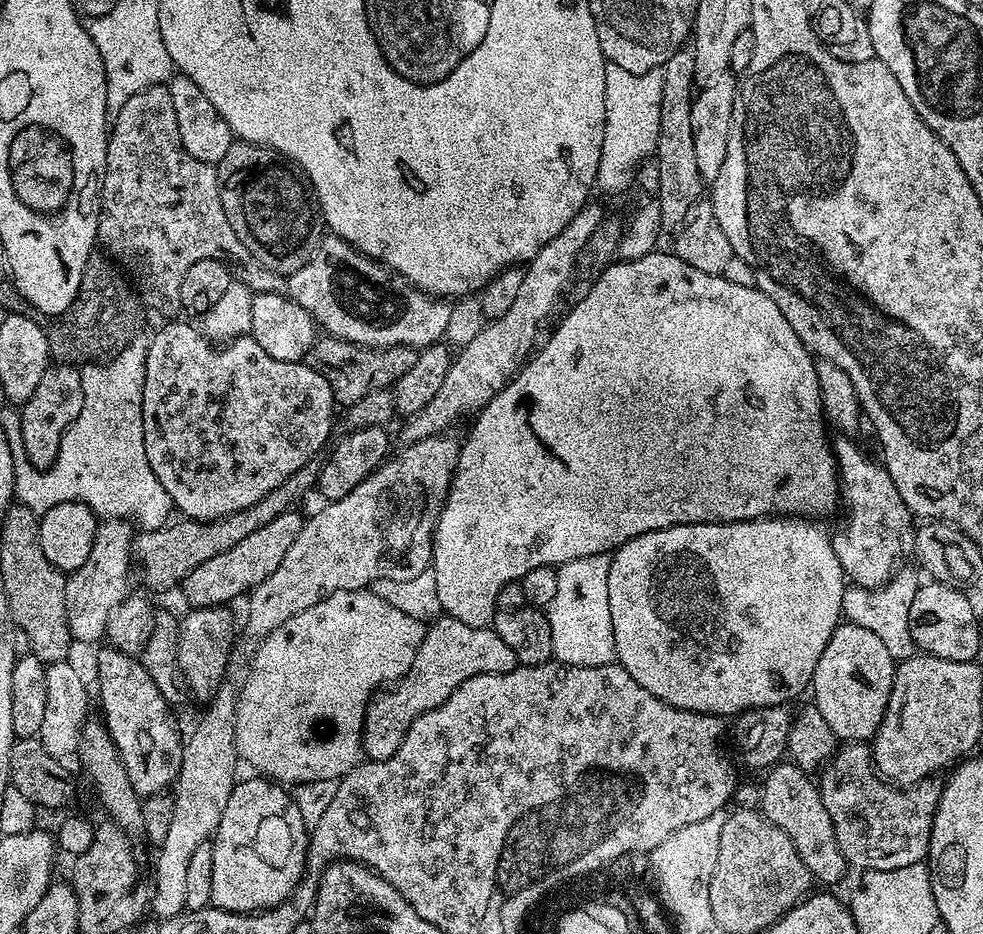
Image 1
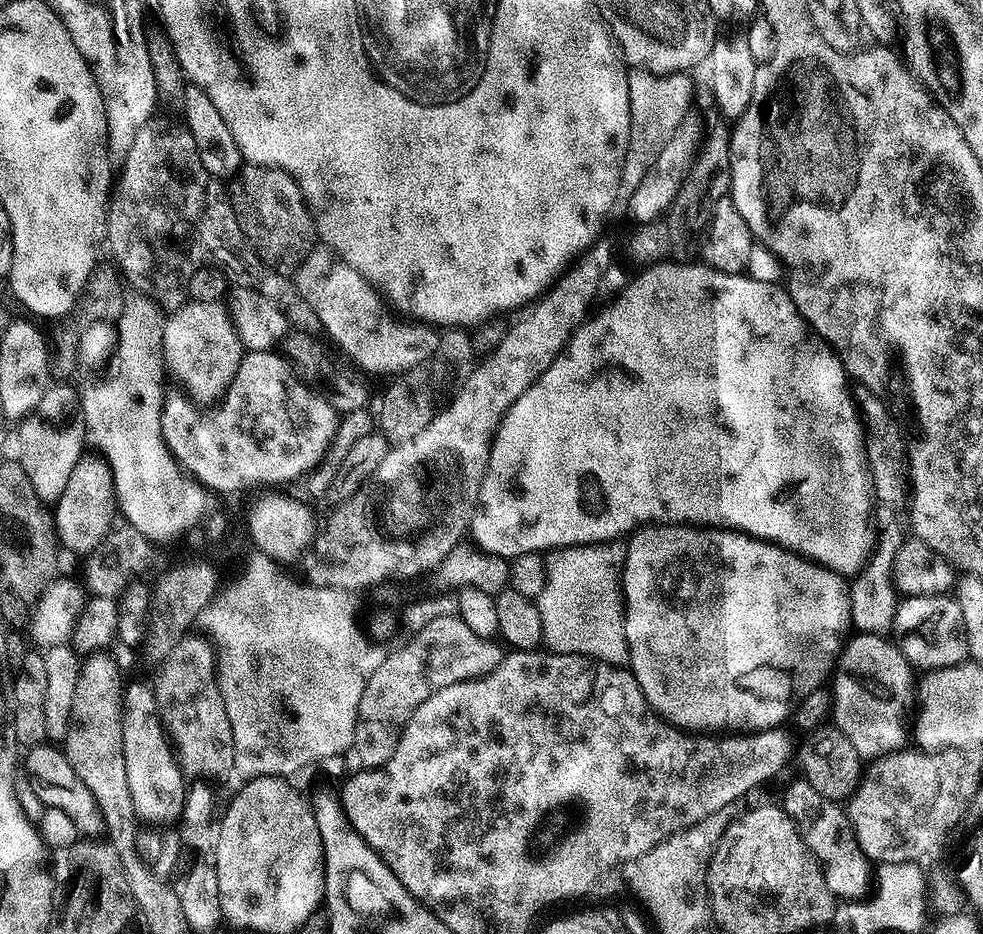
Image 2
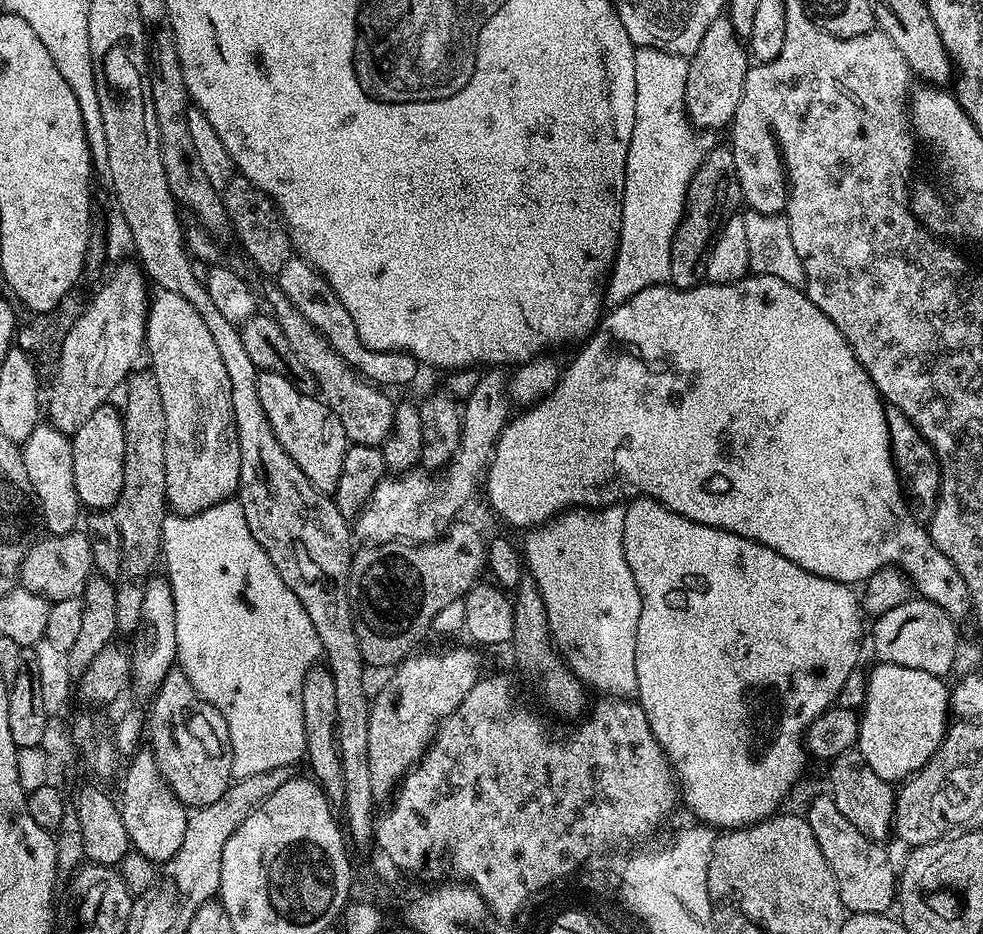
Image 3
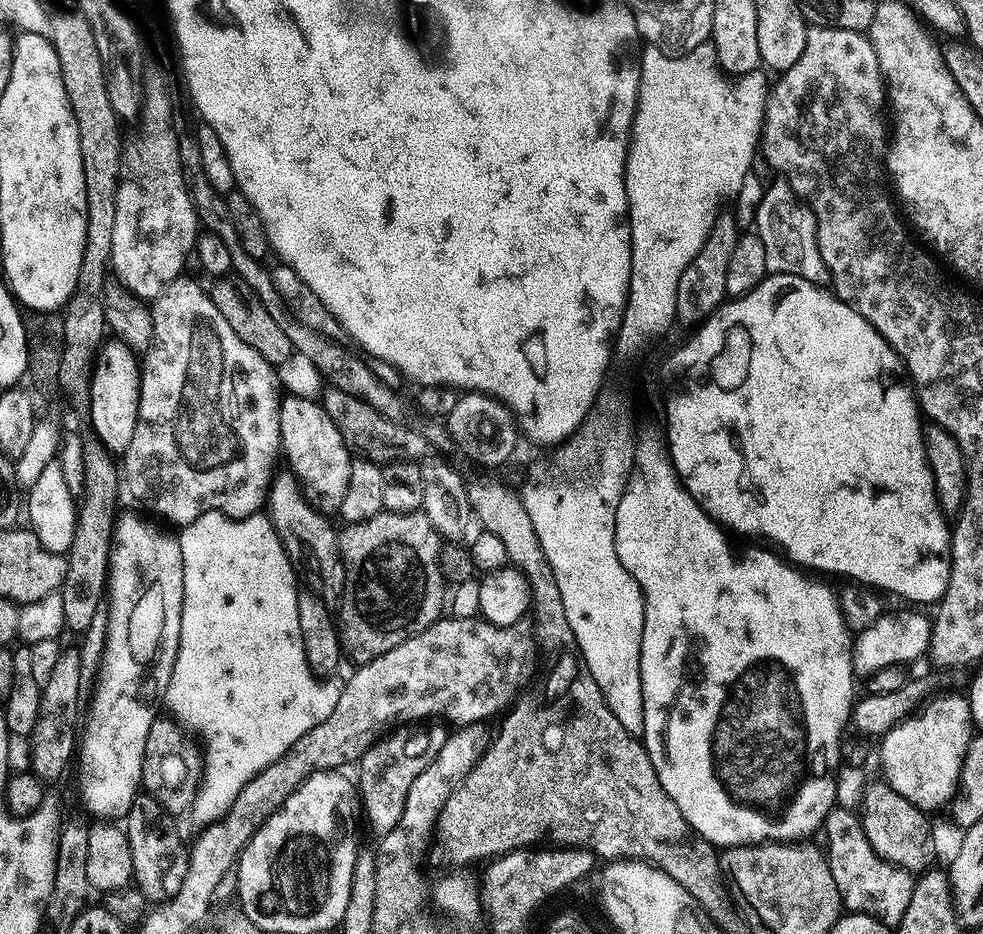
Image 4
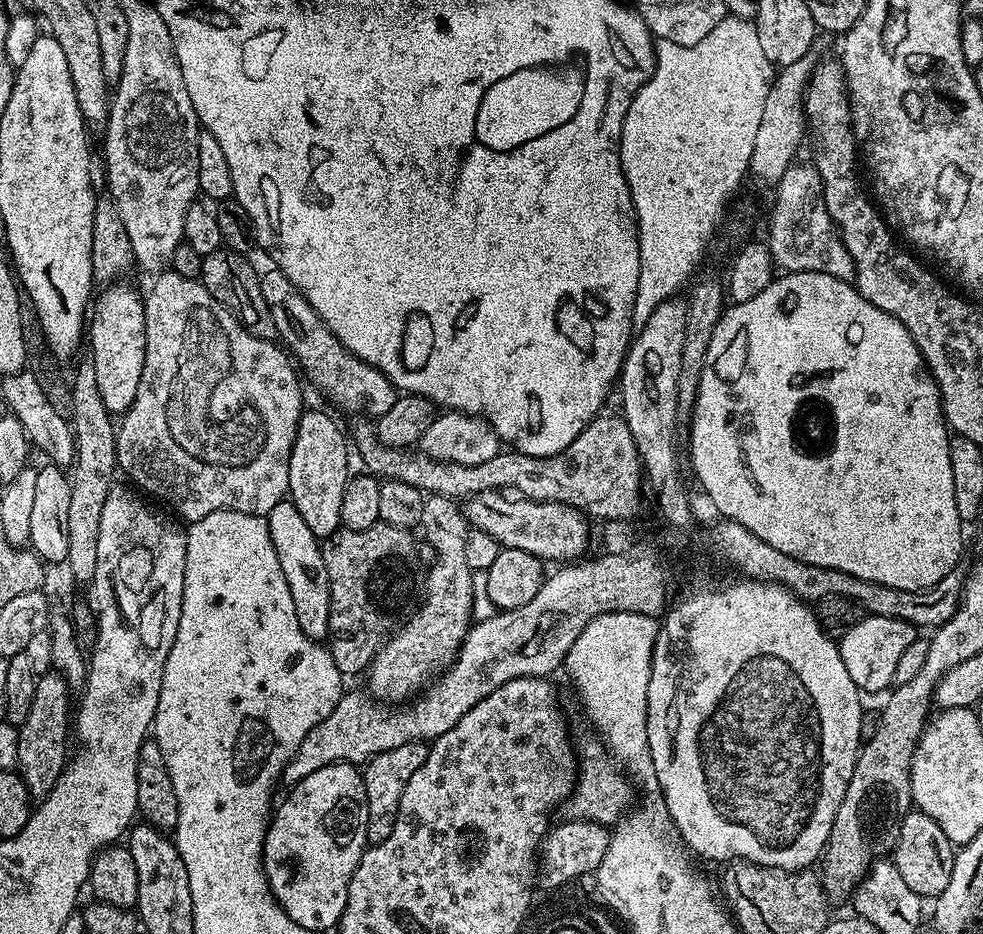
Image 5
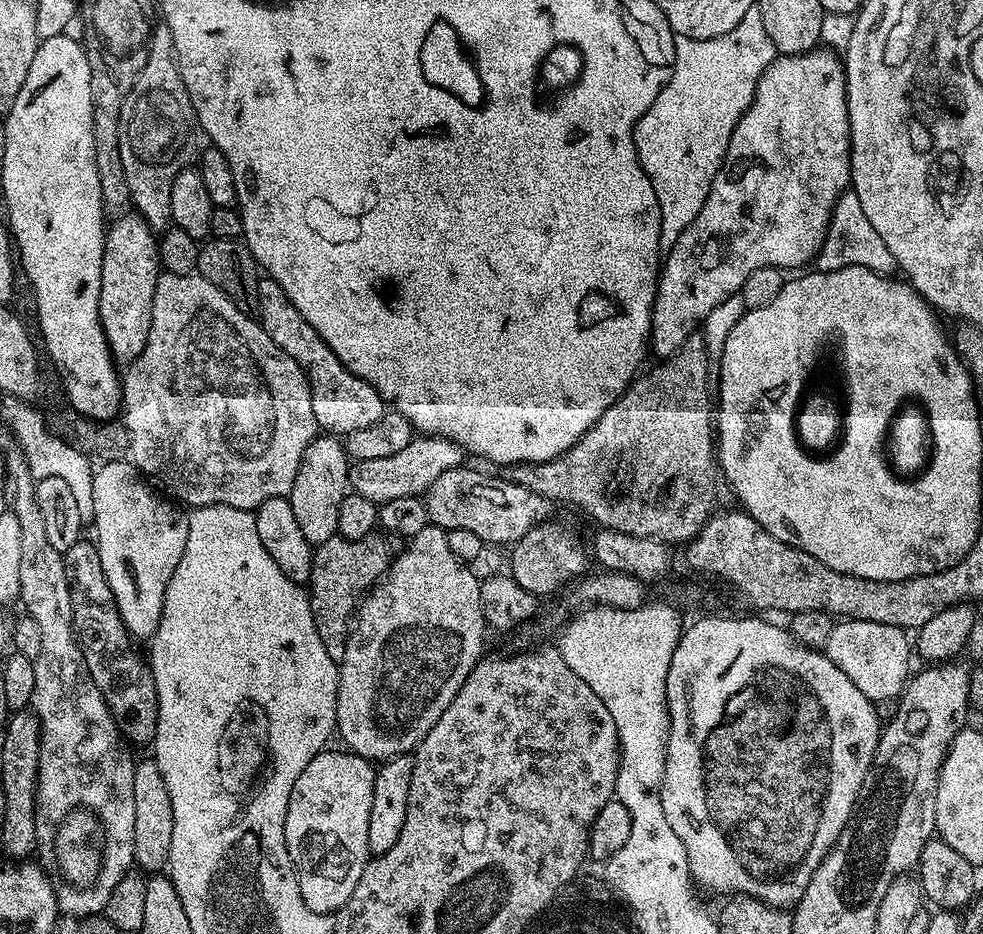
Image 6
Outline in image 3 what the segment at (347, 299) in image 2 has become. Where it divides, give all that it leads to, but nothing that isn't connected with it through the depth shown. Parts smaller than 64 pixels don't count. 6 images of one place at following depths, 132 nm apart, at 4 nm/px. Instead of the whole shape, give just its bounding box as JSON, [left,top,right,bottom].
[278,255,418,386]

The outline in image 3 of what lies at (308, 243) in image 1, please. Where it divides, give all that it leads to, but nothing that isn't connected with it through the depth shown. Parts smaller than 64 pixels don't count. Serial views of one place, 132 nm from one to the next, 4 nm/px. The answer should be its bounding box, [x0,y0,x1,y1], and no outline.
[222,174,294,278]

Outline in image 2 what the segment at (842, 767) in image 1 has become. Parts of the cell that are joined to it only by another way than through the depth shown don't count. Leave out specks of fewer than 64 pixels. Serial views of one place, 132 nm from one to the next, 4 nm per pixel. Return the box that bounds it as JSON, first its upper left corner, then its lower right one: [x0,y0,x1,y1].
[846,748,966,865]

